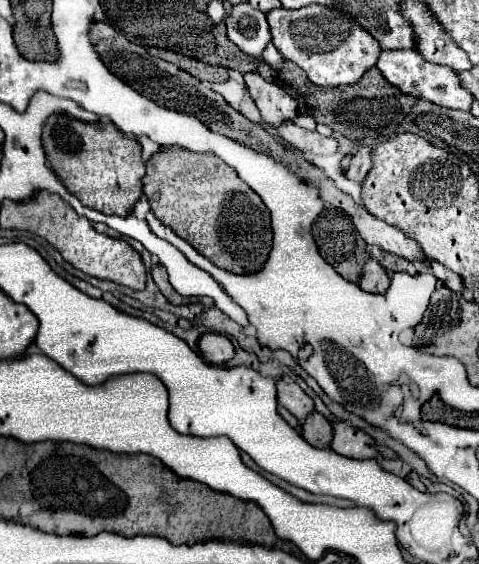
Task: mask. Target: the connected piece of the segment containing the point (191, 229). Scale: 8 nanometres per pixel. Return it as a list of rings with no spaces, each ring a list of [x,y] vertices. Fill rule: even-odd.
[[[181,148],[159,150],[147,162],[147,174],[143,178],[143,192],[151,204],[151,212],[169,226],[181,240],[189,242],[199,254],[209,258],[215,266],[233,274],[255,274],[267,262],[271,252],[271,216],[261,198],[215,154],[183,152]]]

